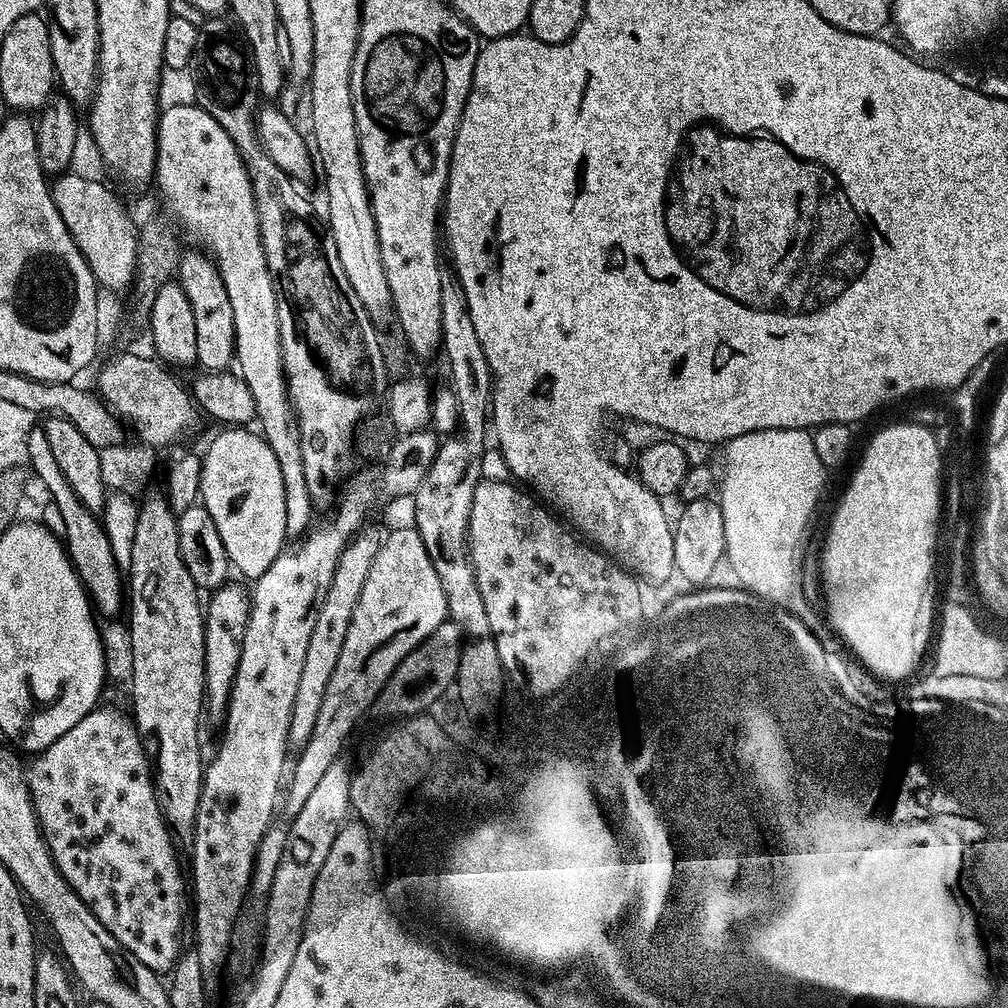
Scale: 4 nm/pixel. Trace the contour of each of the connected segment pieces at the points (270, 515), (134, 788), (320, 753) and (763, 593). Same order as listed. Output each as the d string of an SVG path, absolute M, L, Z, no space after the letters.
M228 426L220 432L208 444L208 449L202 452L200 462L200 494L199 503L210 512L210 516L217 526L218 535L222 540L222 546L228 555L229 565L233 569L236 568L244 576L249 576L249 581L255 582L262 574L266 574L266 570L270 570L270 566L274 562L274 558L278 558L286 547L286 490L284 489L284 479L282 478L282 466L278 466L278 458L274 458L274 450L270 450L270 446L264 440L263 435L259 431L249 430L244 426Z
M97 706L92 709L90 714L86 714L86 718L82 718L82 722L78 722L78 726L70 726L70 730L66 730L66 734L62 734L62 738L58 738L49 748L45 748L33 759L36 761L26 768L28 794L36 811L36 821L40 824L40 833L43 834L44 841L48 844L48 850L62 874L62 878L76 891L78 898L82 898L82 902L86 902L86 906L90 906L90 910L96 915L98 922L102 922L102 926L106 926L106 930L110 930L110 934L114 934L114 938L118 938L118 942L122 942L122 946L126 950L130 950L130 954L134 954L138 958L138 962L142 962L142 966L146 966L151 972L157 974L168 974L171 973L176 959L180 957L182 951L180 927L184 924L183 892L186 892L186 880L185 877L184 880L180 877L180 864L176 861L178 852L174 847L172 833L168 823L164 821L164 816L156 801L154 776L150 771L150 758L149 755L147 758L144 754L143 742L145 743L145 741L138 731L133 717L127 711L124 712L119 712L116 708Z
M408 526L408 528L396 528L387 537L386 535L380 541L380 549L374 558L374 562L370 566L370 574L366 574L366 586L362 586L362 594L358 594L358 606L354 606L354 618L350 618L350 630L346 630L346 642L342 642L342 654L338 654L338 666L334 666L334 674L330 674L330 683L326 685L326 694L322 698L322 710L318 710L318 722L314 722L314 730L310 730L310 738L304 744L304 747L299 749L296 760L296 765L291 765L290 775L286 780L286 791L282 796L282 812L288 818L293 818L301 810L302 806L306 803L306 798L313 793L314 786L321 781L322 774L329 768L331 763L338 760L340 750L343 748L344 743L348 740L348 735L356 728L356 723L364 716L364 711L368 707L377 703L377 697L381 692L385 691L385 685L392 676L392 672L398 667L404 658L411 651L423 643L431 633L438 628L444 621L448 620L448 607L446 606L446 594L442 590L442 584L438 578L438 574L434 570L434 566L428 557L426 546L422 542L422 538L417 534L415 527Z
M802 428L758 430L727 441L723 448L724 472L722 468L718 480L718 501L722 522L725 523L725 553L738 574L740 588L781 607L793 602L803 603L806 598L801 584L806 551L804 531L820 500L826 476L826 469L814 451L812 432Z

